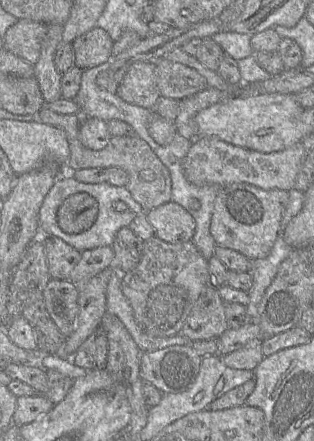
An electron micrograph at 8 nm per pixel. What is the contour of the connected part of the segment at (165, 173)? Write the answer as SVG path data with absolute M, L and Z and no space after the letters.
M43 107L37 117L42 123L58 127L65 132L70 148L69 172L87 168L121 167L129 174L129 182L125 186L133 199L146 211L171 201L172 180L170 172L145 140L137 135L113 136L105 148L92 150L85 147L79 139L79 129L83 118L80 113L59 114Z

